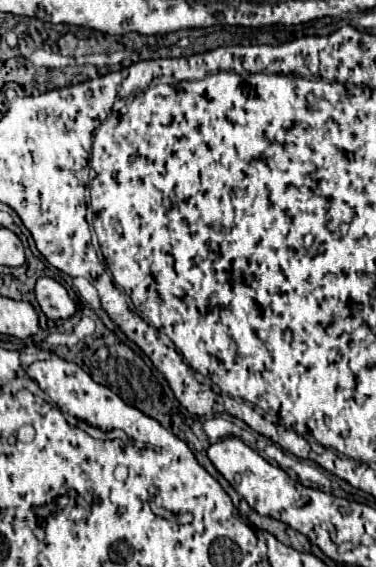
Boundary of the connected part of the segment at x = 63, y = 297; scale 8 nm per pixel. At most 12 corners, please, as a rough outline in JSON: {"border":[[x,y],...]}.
{"border":[[49,277],[37,279],[35,297],[53,321],[75,315],[67,289]]}

